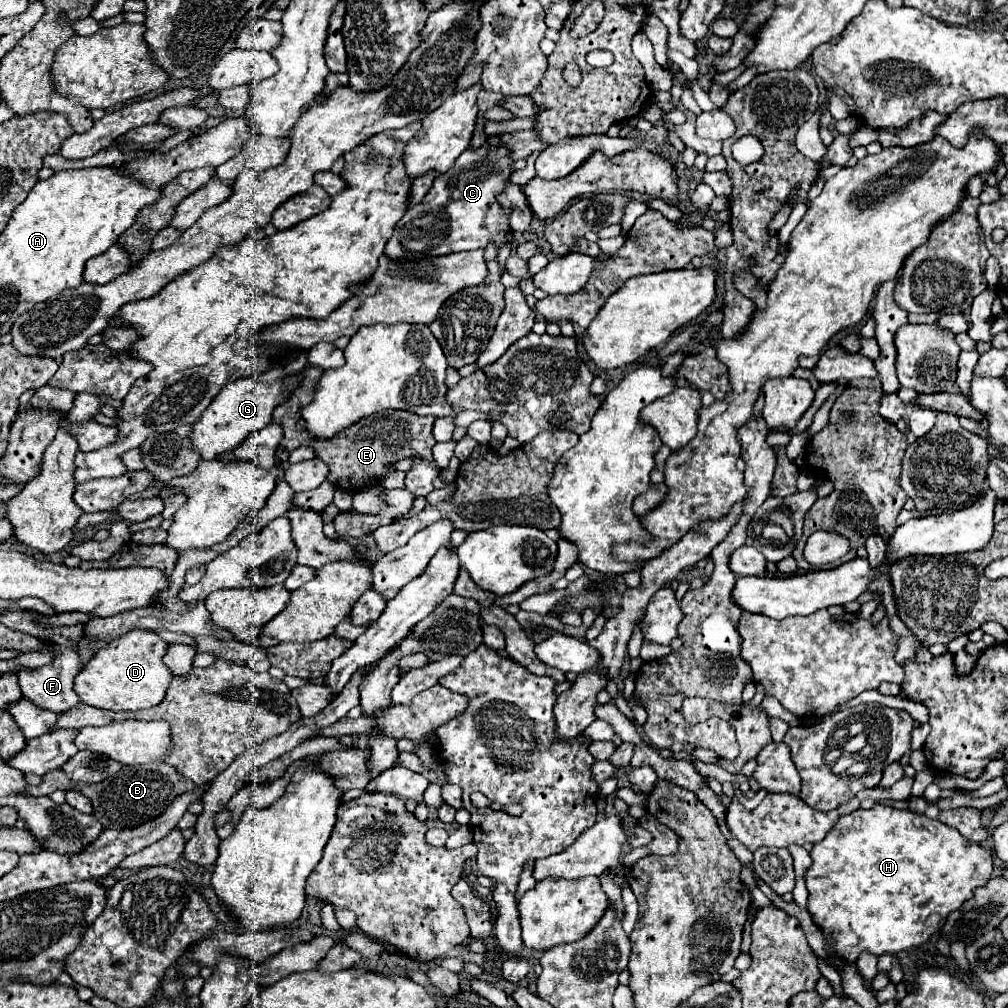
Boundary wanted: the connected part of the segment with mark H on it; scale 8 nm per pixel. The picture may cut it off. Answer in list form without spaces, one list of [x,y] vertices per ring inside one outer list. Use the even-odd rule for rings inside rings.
[[[875,804],[869,810],[857,808],[855,812],[841,816],[809,854],[813,864],[805,872],[809,890],[807,912],[823,936],[831,940],[835,954],[851,964],[863,952],[881,956],[921,946],[931,934],[941,930],[947,914],[969,900],[973,890],[983,886],[993,872],[989,848],[967,842],[955,828],[937,820],[927,820],[909,810],[893,810],[883,804]],[[931,914],[941,916],[937,926],[927,926]]]

